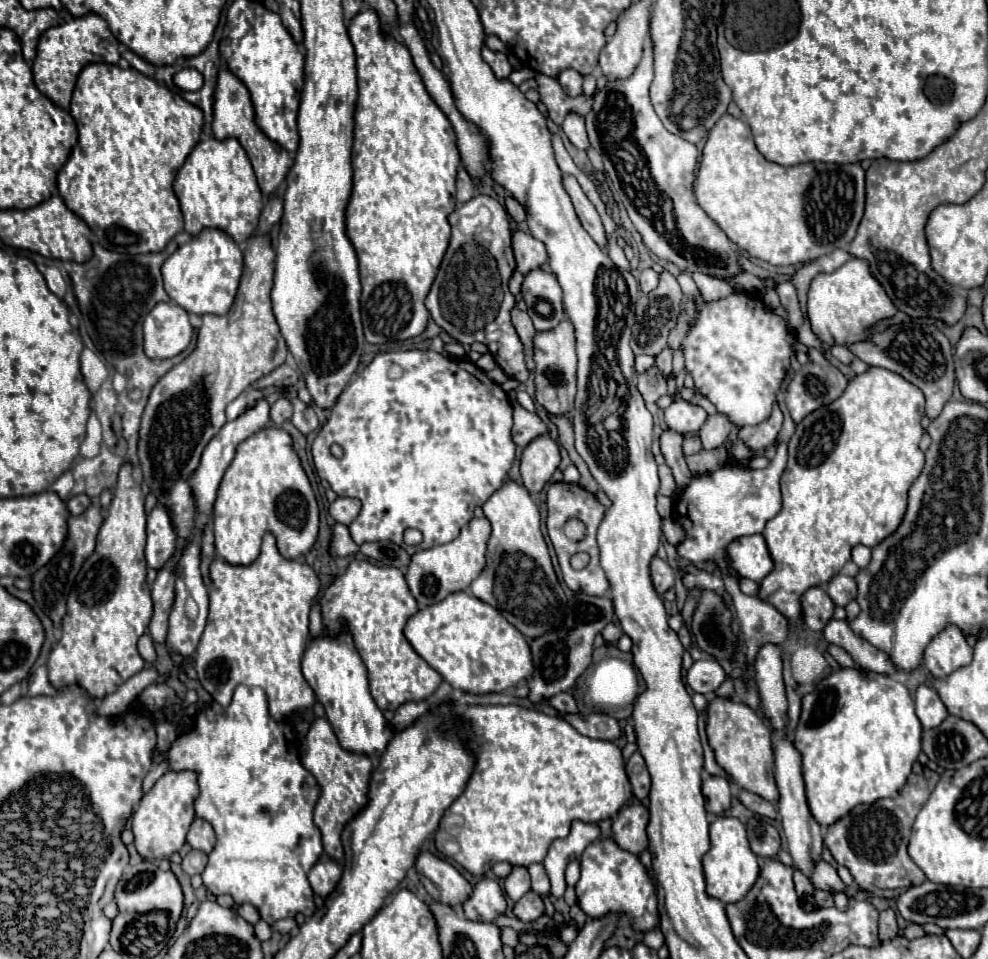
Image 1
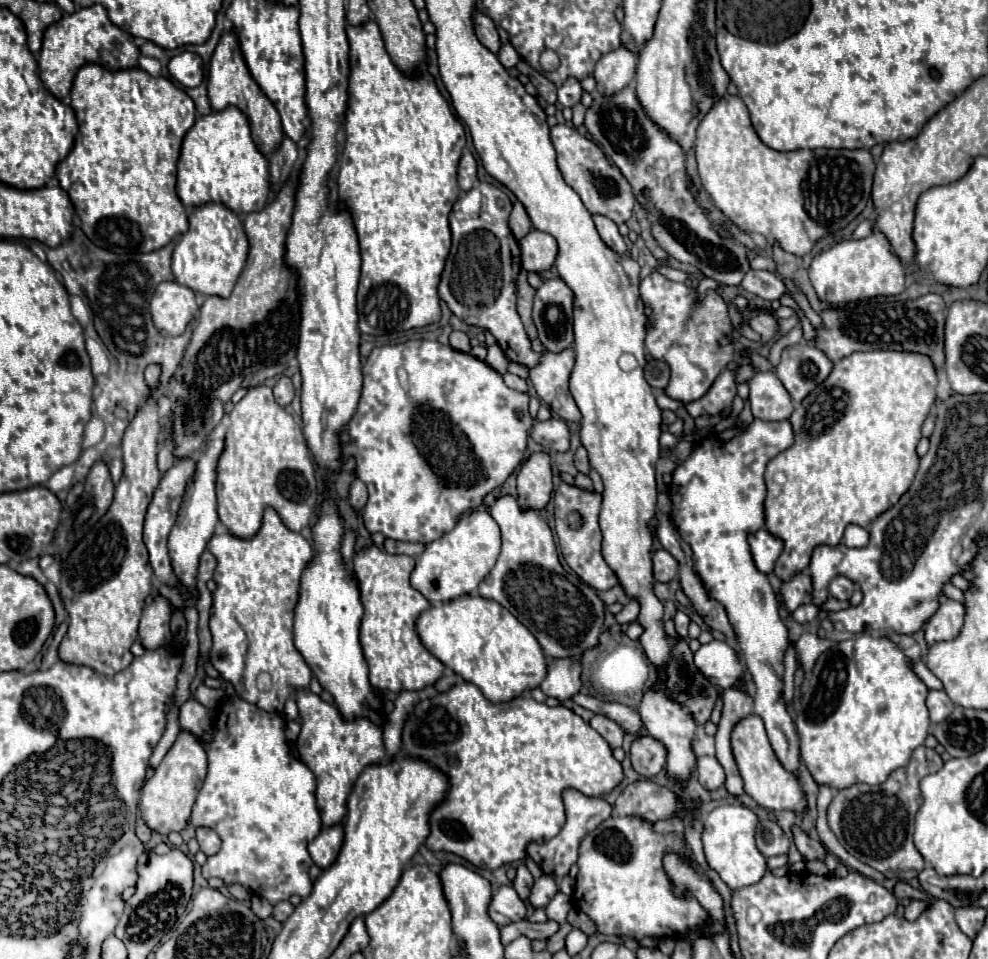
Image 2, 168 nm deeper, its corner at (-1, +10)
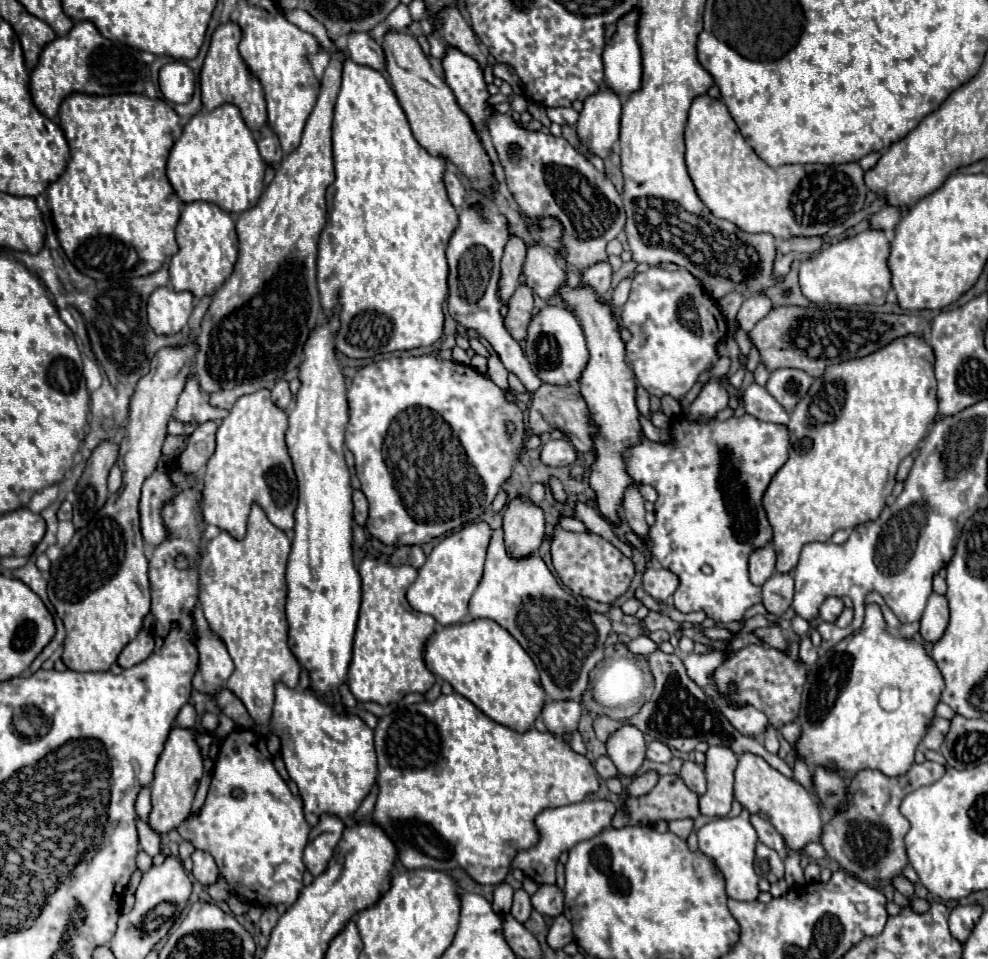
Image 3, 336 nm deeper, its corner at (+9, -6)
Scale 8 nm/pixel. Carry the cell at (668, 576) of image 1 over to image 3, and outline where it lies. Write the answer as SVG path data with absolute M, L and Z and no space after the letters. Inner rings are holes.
M648 568L644 572L644 578L642 578L642 586L644 590L654 598L654 600L668 600L674 590L678 588L678 578L666 570L666 568Z

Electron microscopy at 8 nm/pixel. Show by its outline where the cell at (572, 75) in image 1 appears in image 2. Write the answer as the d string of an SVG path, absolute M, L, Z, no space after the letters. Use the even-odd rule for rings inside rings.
M574 78L566 80L566 82L558 88L558 100L562 102L562 106L570 106L570 108L572 108L574 104L580 102L580 98L582 98L582 86L580 86L580 82L574 80Z

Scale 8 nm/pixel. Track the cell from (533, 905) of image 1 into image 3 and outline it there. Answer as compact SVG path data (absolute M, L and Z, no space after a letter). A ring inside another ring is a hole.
M540 886L536 894L532 894L532 908L546 916L560 916L564 906L564 894L556 886Z

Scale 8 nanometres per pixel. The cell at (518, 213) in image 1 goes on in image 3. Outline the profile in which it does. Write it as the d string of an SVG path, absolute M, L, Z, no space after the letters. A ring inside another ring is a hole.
M510 236L506 246L504 246L504 256L502 256L502 278L500 278L500 300L506 304L512 292L518 288L518 278L520 270L524 264L526 256L526 244L518 236Z

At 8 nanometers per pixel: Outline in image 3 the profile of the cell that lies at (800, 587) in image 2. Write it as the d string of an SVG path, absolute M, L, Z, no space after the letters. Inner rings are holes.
M774 572L768 582L762 586L764 608L776 616L782 616L794 598L794 578L792 574Z

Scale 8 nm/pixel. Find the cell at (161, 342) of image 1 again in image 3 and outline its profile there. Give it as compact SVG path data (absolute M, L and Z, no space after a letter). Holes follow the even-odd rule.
M156 288L148 298L148 324L156 334L170 336L180 332L192 314L192 294L172 288Z

